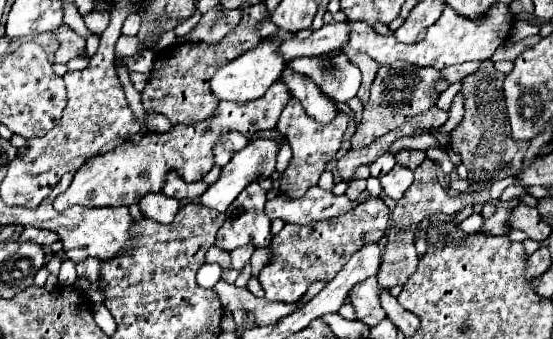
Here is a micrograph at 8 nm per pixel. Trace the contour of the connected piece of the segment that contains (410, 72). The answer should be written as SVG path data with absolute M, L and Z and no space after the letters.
M397 62L395 66L391 64L383 64L377 70L377 76L371 84L371 96L363 108L363 116L361 122L351 138L351 150L361 150L367 144L371 144L375 138L387 134L389 130L395 130L397 126L405 124L407 120L411 120L413 116L433 108L437 104L437 82L445 80L449 84L459 82L461 78L465 78L467 74L471 74L473 70L477 70L477 62L465 62L461 66L449 66L443 70L435 70L435 68L419 68L415 64L409 62Z

